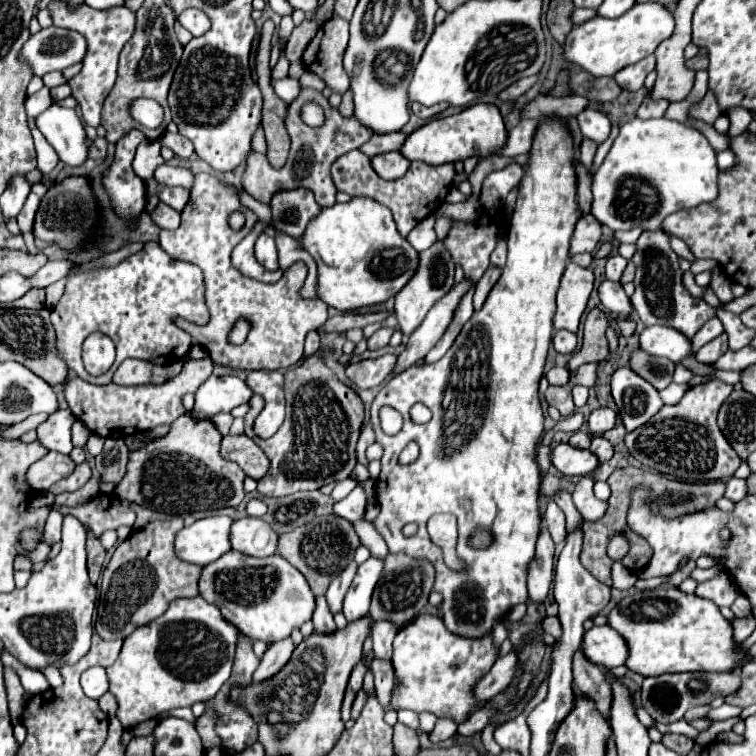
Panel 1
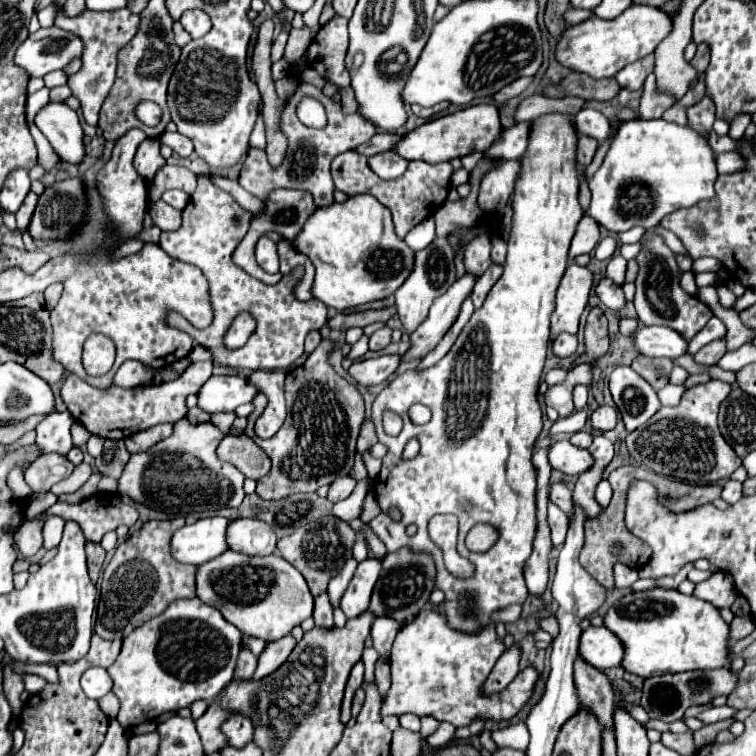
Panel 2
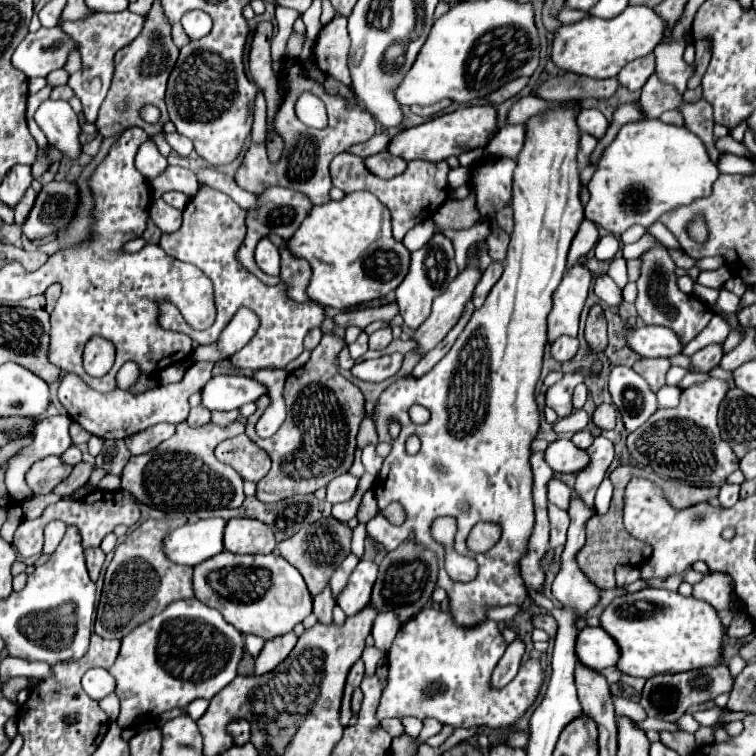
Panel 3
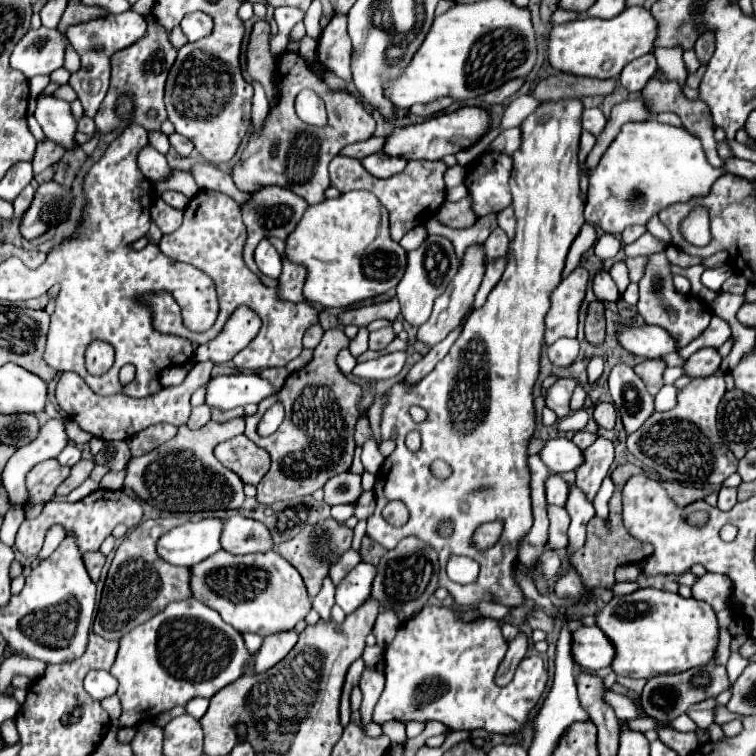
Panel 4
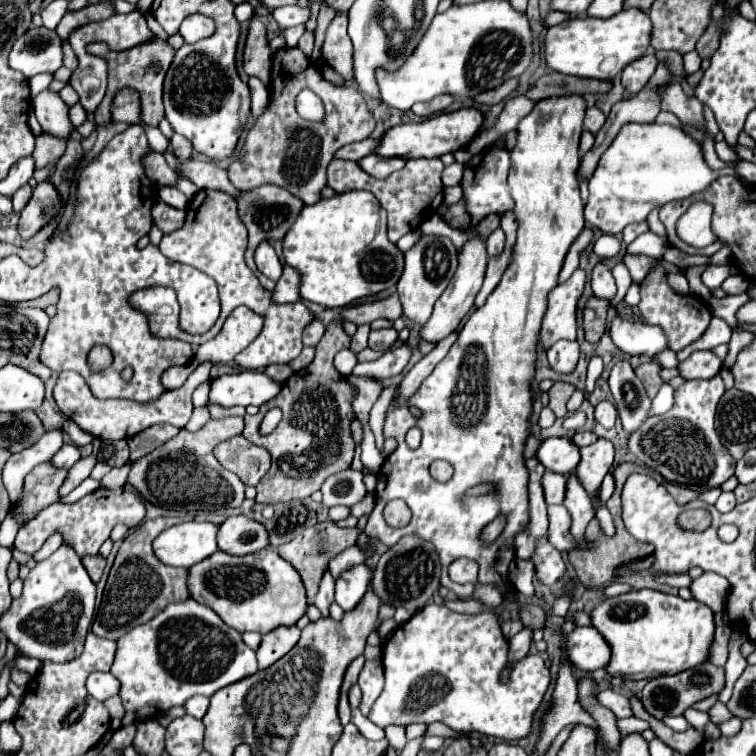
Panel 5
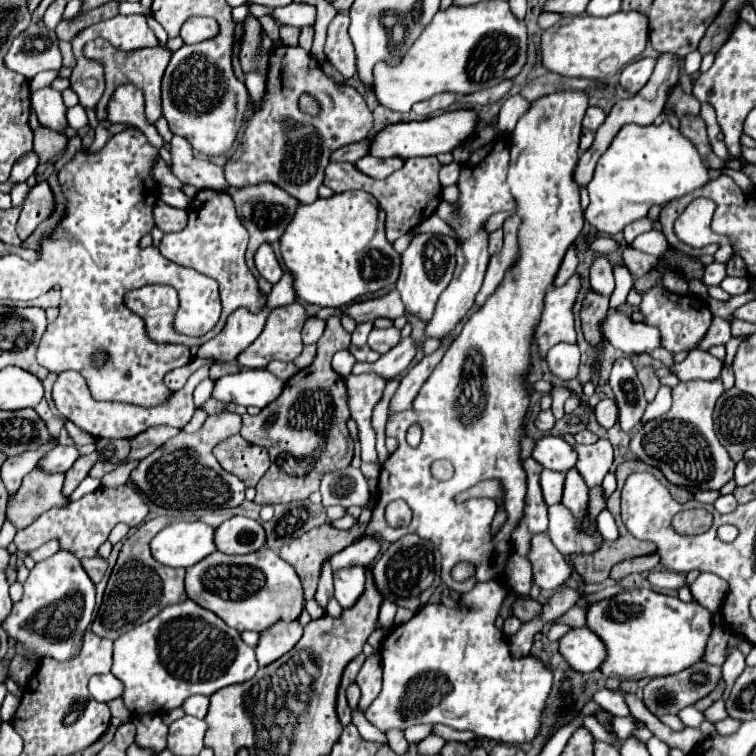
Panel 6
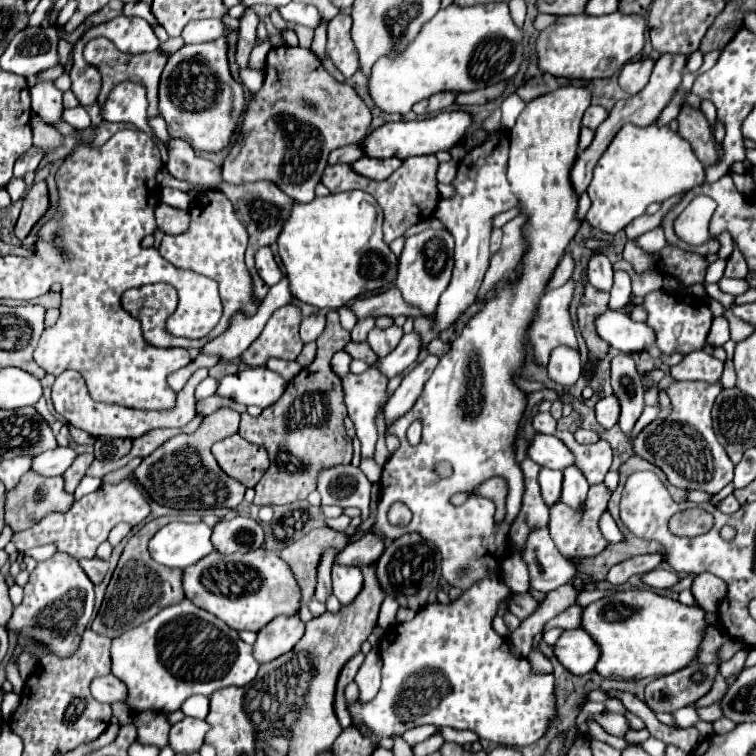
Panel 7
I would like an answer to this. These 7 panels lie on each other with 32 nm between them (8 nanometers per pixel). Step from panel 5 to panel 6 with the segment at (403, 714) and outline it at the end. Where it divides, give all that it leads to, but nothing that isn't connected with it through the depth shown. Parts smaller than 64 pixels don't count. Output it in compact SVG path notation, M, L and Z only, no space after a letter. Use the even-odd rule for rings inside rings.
M480 582L460 596L460 608L428 604L412 620L394 626L380 644L380 656L384 656L382 690L378 698L362 710L364 718L384 734L392 728L406 730L414 724L446 724L454 730L470 730L480 738L502 744L532 742L542 728L542 714L552 690L552 672L532 656L510 656L506 636L494 626L506 594L508 588L504 582Z

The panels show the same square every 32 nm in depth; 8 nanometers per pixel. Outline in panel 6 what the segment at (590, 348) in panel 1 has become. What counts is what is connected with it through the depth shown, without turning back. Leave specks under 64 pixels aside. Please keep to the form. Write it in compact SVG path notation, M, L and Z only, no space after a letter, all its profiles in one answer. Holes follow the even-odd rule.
M588 290L582 308L580 308L580 322L582 322L582 332L586 342L598 345L602 342L600 336L600 320L608 312L608 296L598 294L594 290Z

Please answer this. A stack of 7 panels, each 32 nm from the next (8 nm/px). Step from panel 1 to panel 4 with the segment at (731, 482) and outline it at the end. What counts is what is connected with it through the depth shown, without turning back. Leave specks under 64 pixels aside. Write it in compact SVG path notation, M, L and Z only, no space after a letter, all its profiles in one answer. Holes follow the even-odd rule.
M720 488L720 496L718 496L718 508L720 510L730 510L736 504L736 488Z

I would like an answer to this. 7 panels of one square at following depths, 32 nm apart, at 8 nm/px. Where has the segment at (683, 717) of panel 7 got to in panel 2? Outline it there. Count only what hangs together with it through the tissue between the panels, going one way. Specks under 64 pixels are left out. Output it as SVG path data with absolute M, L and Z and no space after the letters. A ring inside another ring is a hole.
M712 706L710 710L700 712L696 718L698 718L702 724L714 724L714 722L718 722L718 720L726 720L726 718L730 718L732 714L734 714L734 708L726 708L726 706L716 708L716 706Z

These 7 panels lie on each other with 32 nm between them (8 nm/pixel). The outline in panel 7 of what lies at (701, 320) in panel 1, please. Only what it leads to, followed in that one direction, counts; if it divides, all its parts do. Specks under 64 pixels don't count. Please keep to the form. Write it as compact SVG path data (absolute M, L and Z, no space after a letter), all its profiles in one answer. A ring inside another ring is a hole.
M650 292L644 298L644 306L648 310L646 324L656 332L656 346L664 354L690 354L694 350L702 350L706 346L706 336L712 324L712 312L704 298L696 296L672 296L666 292Z

